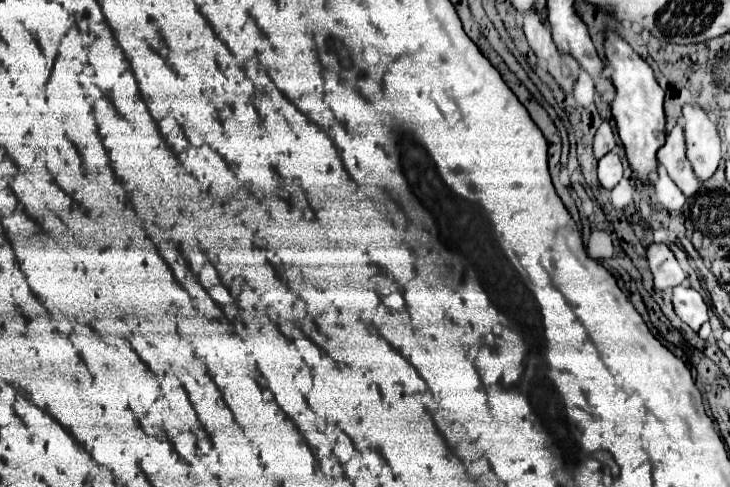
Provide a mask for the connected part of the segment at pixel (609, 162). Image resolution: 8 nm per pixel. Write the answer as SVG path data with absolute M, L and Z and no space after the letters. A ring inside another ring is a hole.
M609 151L603 159L599 159L599 183L605 189L613 189L623 177L623 163L615 151Z

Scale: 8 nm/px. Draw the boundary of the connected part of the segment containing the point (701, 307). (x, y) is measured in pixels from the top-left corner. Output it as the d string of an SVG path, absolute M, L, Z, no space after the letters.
M675 287L673 289L673 307L675 307L675 313L693 329L693 331L699 331L699 327L709 321L709 315L707 315L707 305L703 301L703 297L691 289L691 287Z

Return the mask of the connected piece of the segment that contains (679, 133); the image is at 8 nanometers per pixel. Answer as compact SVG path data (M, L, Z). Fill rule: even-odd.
M675 125L673 131L667 135L665 145L657 151L659 163L667 169L669 177L677 183L683 195L691 197L699 189L699 181L695 179L695 171L687 159L687 145L683 137L683 127Z

